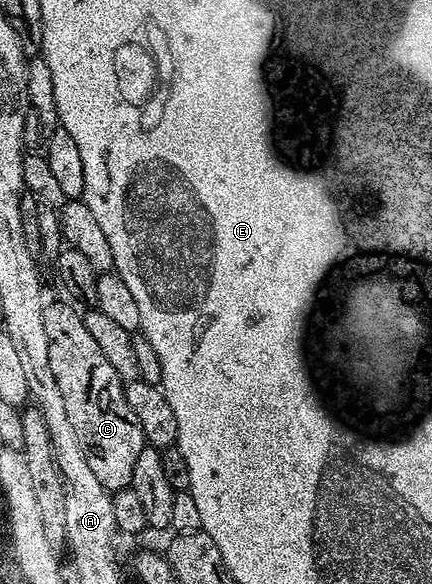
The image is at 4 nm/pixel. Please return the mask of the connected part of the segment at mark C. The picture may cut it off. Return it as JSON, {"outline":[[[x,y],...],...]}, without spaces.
{"outline":[[[65,301],[48,302],[43,311],[43,327],[47,330],[47,355],[51,359],[51,375],[63,394],[63,408],[71,418],[71,427],[83,447],[95,479],[103,483],[110,494],[128,489],[133,484],[135,459],[147,447],[143,427],[135,419],[135,411],[127,407],[125,385],[111,367],[111,362],[99,351],[99,343],[87,331],[84,316],[77,313],[76,304]]]}

